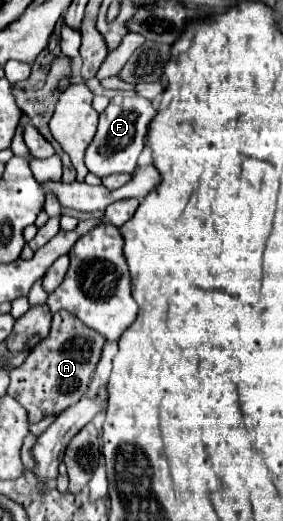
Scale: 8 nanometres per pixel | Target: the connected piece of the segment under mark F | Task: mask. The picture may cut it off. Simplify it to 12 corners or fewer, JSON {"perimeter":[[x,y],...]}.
{"perimeter":[[115,96],[99,114],[85,164],[99,178],[131,174],[157,110]]}

